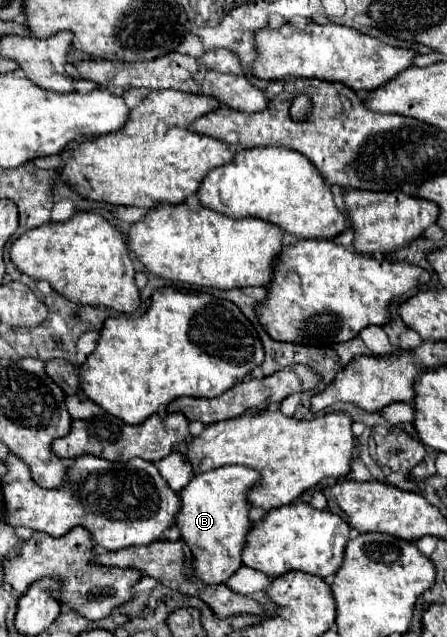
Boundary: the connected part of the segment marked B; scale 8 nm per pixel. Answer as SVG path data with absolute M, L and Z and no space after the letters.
M224 465L206 473L196 475L182 491L182 513L178 513L176 527L182 531L182 539L190 545L192 555L194 555L194 567L196 573L202 577L206 583L226 583L240 567L242 567L242 551L246 547L246 535L252 529L250 521L250 501L248 501L248 491L252 491L254 485L260 483L260 475L256 469L244 467L244 465Z

